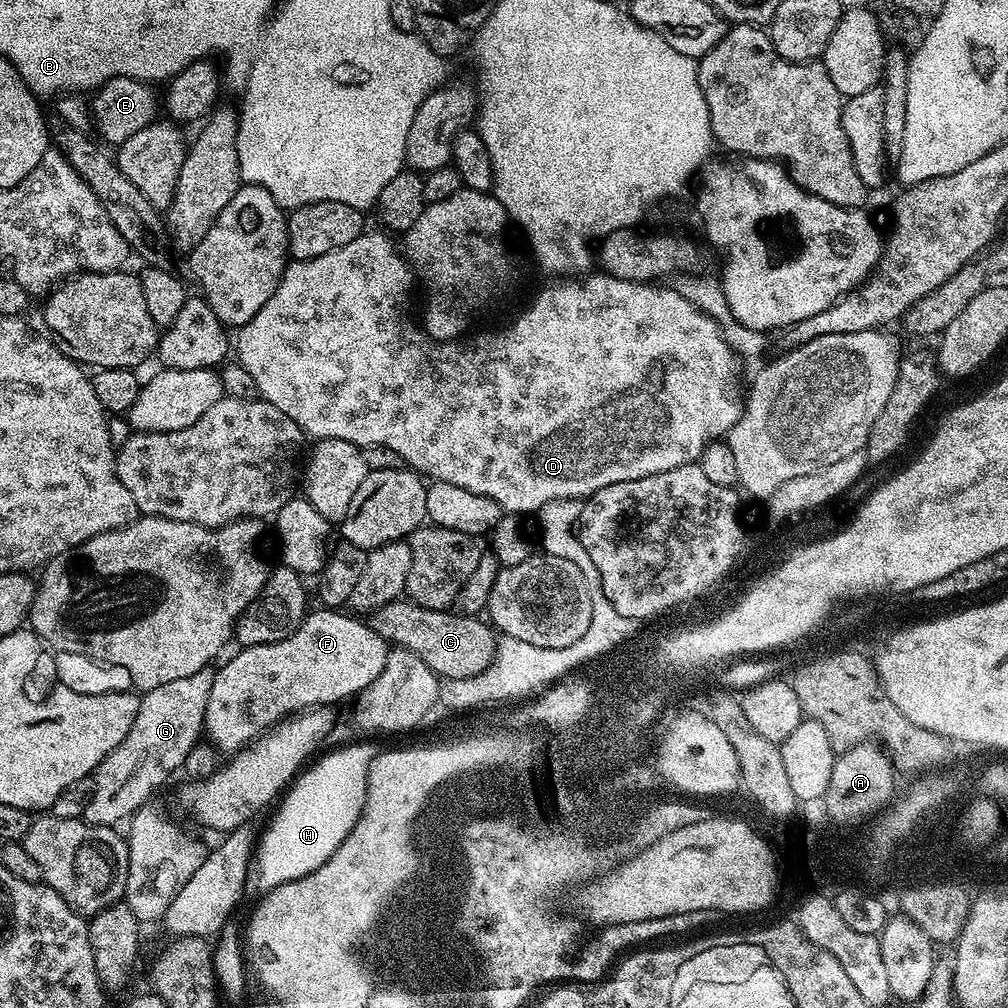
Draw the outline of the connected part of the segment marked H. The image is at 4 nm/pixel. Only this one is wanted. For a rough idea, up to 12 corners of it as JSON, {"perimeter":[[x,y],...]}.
{"perimeter":[[350,744],[287,789],[254,858],[267,894],[353,829],[379,746]]}

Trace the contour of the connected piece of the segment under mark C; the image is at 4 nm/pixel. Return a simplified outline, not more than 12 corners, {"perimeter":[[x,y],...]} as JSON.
{"perimeter":[[401,598],[366,623],[443,679],[486,670],[498,638],[472,614]]}

